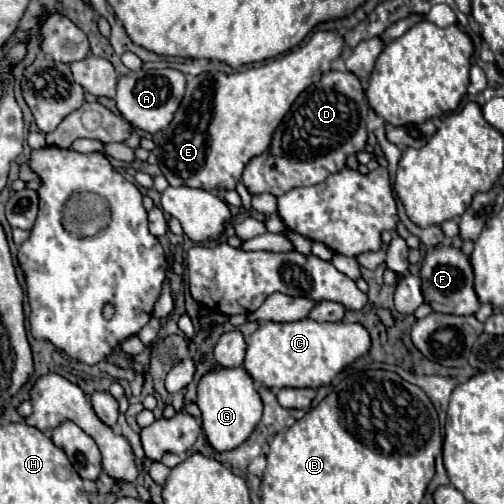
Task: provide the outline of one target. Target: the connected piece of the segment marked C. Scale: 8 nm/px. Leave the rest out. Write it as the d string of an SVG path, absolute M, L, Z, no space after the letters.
M300 319L294 323L262 323L248 339L244 369L254 379L266 385L268 389L284 389L284 387L312 387L318 389L322 385L330 385L330 381L344 369L354 363L358 357L368 353L370 335L358 323L318 323L312 319Z

